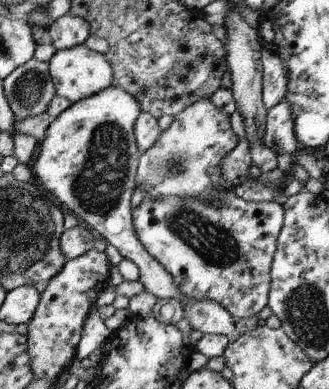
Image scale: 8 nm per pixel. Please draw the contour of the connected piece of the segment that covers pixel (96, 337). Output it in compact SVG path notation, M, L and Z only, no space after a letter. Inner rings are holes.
M93 306L85 319L82 337L79 341L75 358L79 361L87 358L93 350L102 348L103 344L112 334L113 332L107 328L105 321L99 316L97 306Z

